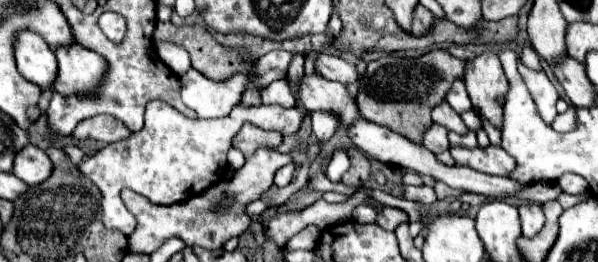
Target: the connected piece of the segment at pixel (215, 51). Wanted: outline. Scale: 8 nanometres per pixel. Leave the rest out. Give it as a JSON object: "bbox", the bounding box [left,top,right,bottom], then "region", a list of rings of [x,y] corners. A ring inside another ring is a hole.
{"bbox":[154,23,254,81],"region":[[[156,23],[156,29],[154,29],[154,39],[156,41],[170,41],[174,45],[180,45],[188,51],[190,55],[190,61],[192,61],[192,67],[196,71],[200,71],[202,75],[206,75],[208,79],[214,79],[214,81],[224,81],[228,79],[230,75],[234,75],[236,71],[248,71],[248,67],[254,65],[254,61],[242,61],[240,53],[238,51],[228,51],[224,45],[216,43],[216,39],[200,25],[182,25],[182,27],[176,27],[172,23]]]}

